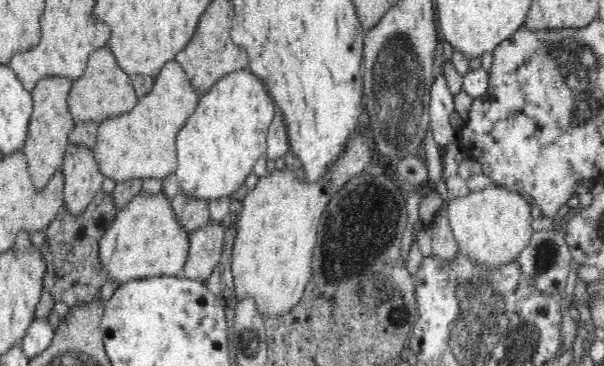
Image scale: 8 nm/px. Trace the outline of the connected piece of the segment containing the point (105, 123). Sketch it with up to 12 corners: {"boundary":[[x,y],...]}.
{"boundary":[[176,60],[148,95],[99,122],[93,151],[116,184],[168,177],[199,96]]}

